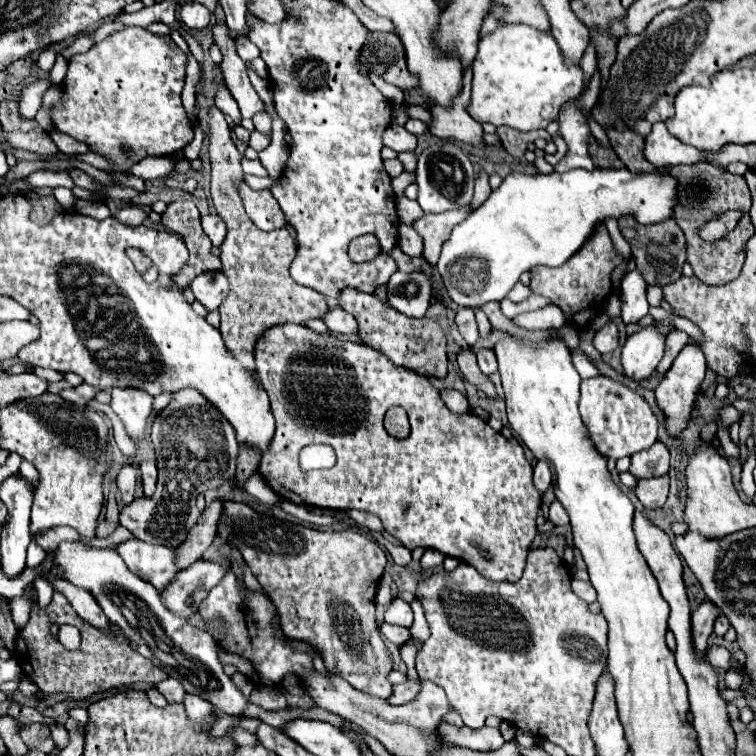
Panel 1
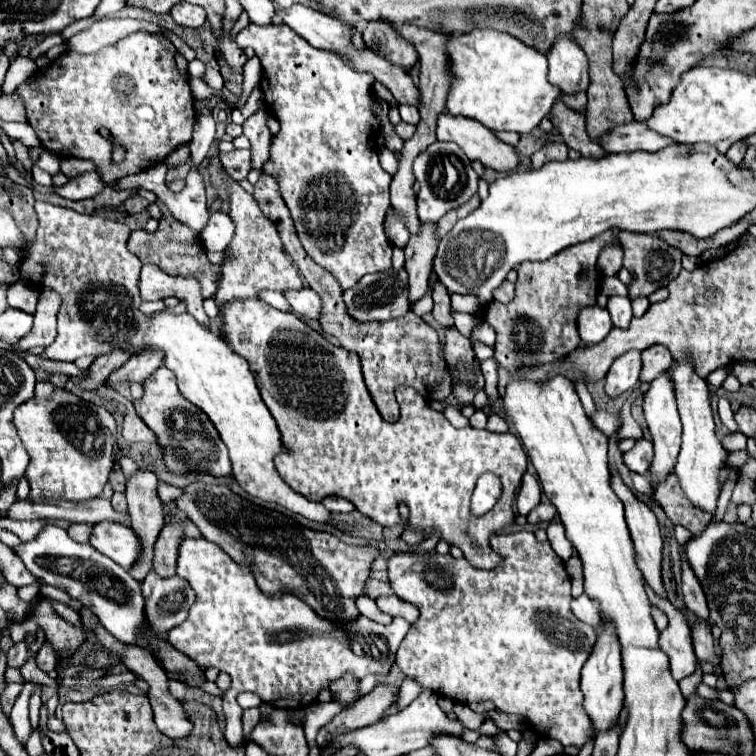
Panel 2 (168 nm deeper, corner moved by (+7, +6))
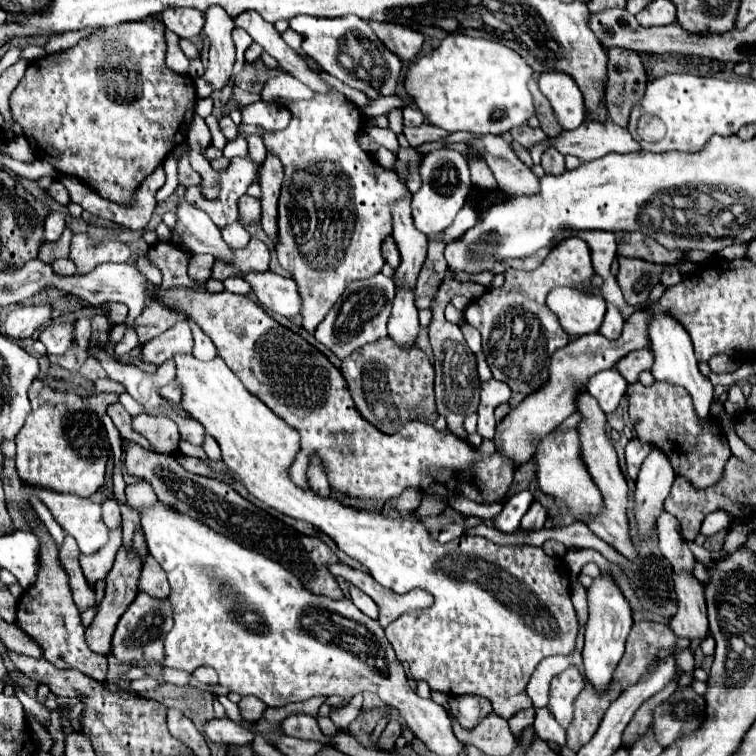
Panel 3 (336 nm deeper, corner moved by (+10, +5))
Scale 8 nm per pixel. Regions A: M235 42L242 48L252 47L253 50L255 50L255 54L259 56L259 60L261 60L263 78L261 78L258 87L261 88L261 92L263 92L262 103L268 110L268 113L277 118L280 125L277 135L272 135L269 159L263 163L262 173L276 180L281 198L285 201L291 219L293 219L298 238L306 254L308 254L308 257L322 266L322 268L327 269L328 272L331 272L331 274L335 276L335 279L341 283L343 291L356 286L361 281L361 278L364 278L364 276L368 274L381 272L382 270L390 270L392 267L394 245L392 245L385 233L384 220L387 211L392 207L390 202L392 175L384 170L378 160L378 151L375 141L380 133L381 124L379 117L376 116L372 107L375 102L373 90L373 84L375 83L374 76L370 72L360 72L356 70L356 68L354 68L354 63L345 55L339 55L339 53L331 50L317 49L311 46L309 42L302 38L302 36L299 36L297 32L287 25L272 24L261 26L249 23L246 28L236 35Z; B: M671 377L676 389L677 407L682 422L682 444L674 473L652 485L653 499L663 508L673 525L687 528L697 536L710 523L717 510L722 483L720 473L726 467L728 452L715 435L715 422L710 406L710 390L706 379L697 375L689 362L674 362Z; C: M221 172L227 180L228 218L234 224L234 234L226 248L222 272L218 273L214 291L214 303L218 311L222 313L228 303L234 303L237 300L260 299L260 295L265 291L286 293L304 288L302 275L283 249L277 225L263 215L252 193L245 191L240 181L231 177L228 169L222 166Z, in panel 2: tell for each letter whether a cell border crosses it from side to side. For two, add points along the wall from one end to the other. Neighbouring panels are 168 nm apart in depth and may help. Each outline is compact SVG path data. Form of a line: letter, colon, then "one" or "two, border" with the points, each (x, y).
A: one
B: two, border (674, 472), (680, 489), (689, 501), (712, 516)
C: one

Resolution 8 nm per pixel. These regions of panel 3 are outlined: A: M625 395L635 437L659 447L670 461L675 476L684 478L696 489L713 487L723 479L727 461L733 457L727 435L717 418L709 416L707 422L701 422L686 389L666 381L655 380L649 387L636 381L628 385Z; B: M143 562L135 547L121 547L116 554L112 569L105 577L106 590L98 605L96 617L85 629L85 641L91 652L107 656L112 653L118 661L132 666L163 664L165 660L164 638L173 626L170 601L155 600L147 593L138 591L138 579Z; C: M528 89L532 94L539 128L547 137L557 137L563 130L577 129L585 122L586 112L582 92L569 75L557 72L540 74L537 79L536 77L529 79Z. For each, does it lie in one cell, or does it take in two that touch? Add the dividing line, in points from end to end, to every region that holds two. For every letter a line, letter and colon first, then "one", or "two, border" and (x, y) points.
A: one
B: two, border (139, 592), (115, 624), (110, 638), (111, 651)
C: two, border (537, 79), (539, 91), (549, 103), (555, 119), (562, 130)

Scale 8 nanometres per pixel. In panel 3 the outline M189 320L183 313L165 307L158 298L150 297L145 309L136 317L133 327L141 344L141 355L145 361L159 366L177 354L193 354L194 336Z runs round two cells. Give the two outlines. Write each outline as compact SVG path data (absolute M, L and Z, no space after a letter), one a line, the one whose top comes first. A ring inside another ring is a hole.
M150 297L145 309L140 316L136 317L133 327L140 344L146 344L150 339L161 335L181 320L187 320L186 315L172 311L165 307L158 298Z
M189 320L174 323L161 335L141 344L141 355L145 361L159 366L177 354L193 354L194 336Z

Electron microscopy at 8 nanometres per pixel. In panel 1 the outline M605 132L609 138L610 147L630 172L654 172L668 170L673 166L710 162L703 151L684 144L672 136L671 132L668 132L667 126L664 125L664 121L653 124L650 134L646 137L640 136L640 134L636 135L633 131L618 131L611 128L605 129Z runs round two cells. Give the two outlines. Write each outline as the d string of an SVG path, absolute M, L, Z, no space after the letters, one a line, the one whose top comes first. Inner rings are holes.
M664 121L653 124L652 130L644 139L644 158L657 170L668 170L679 165L691 165L700 162L709 163L703 151L684 144L671 132Z
M605 129L609 138L610 147L620 158L624 167L630 172L654 172L657 171L654 165L644 158L645 137L636 135L633 131L618 131L616 129Z

